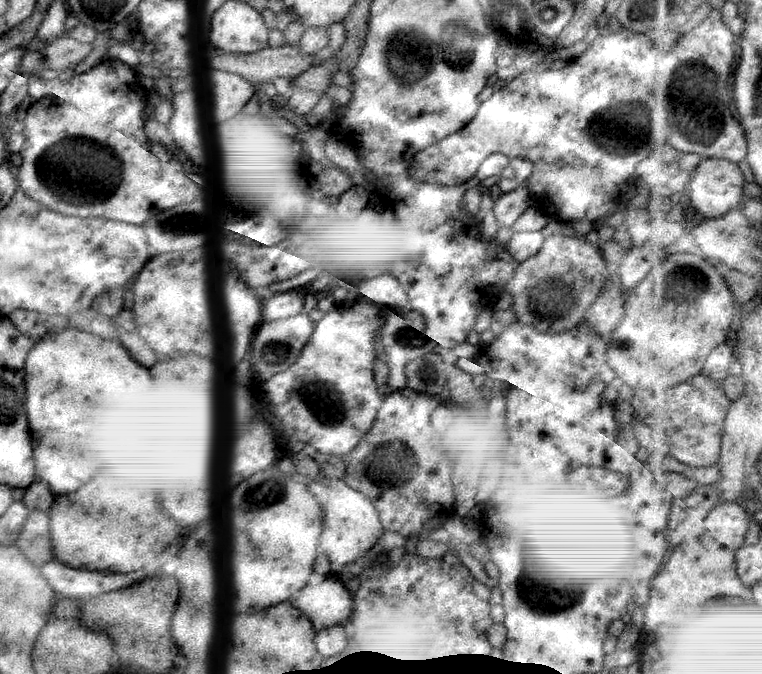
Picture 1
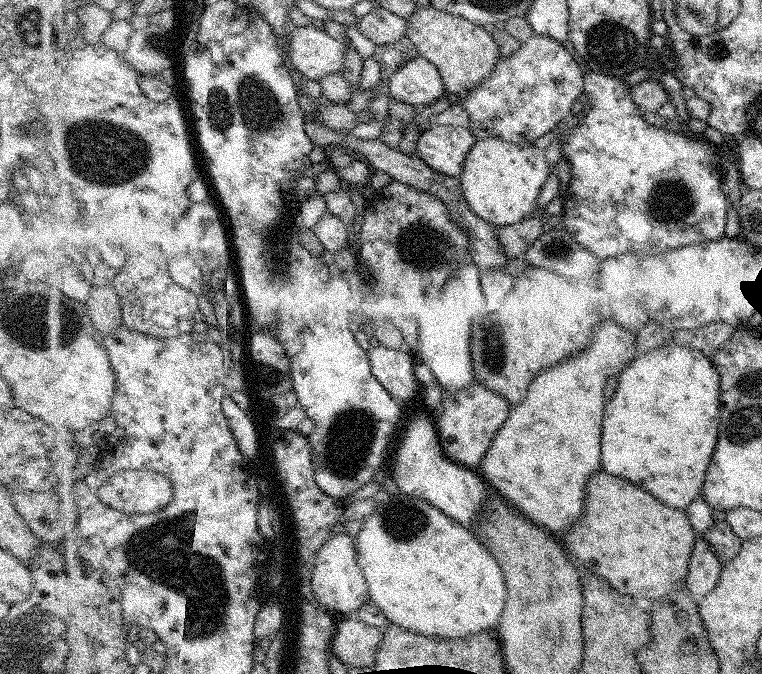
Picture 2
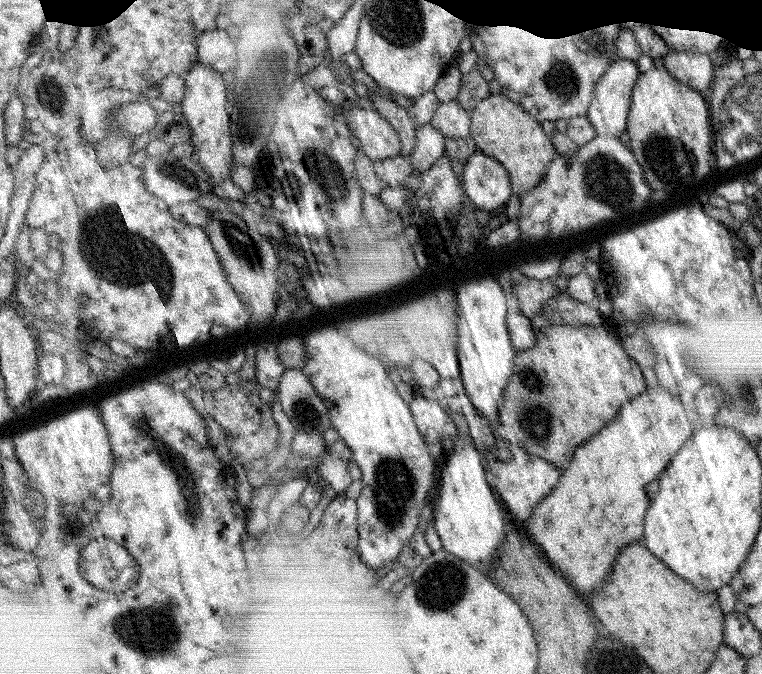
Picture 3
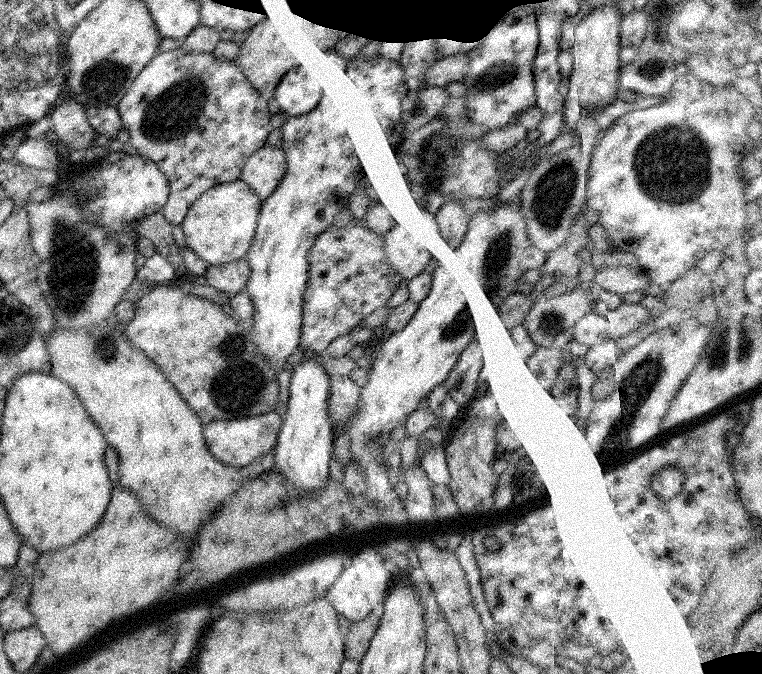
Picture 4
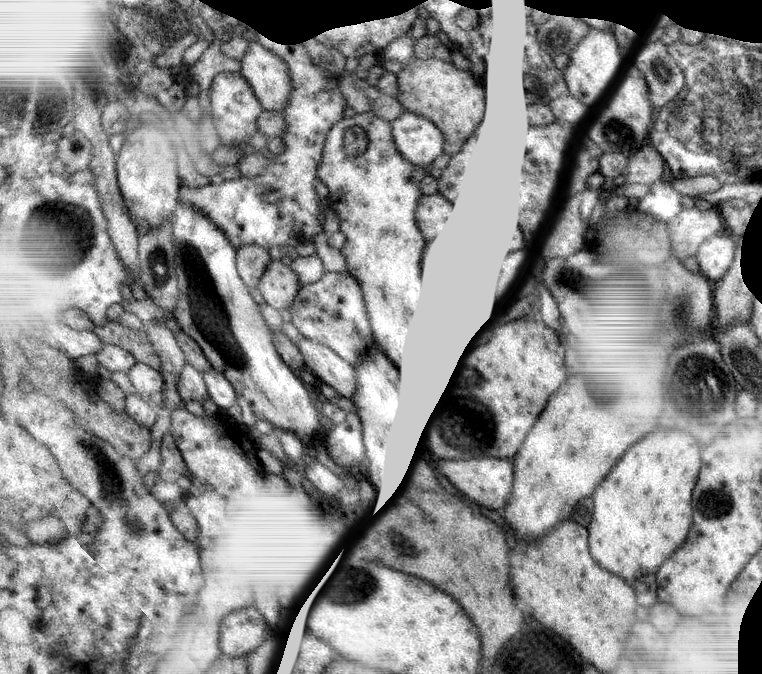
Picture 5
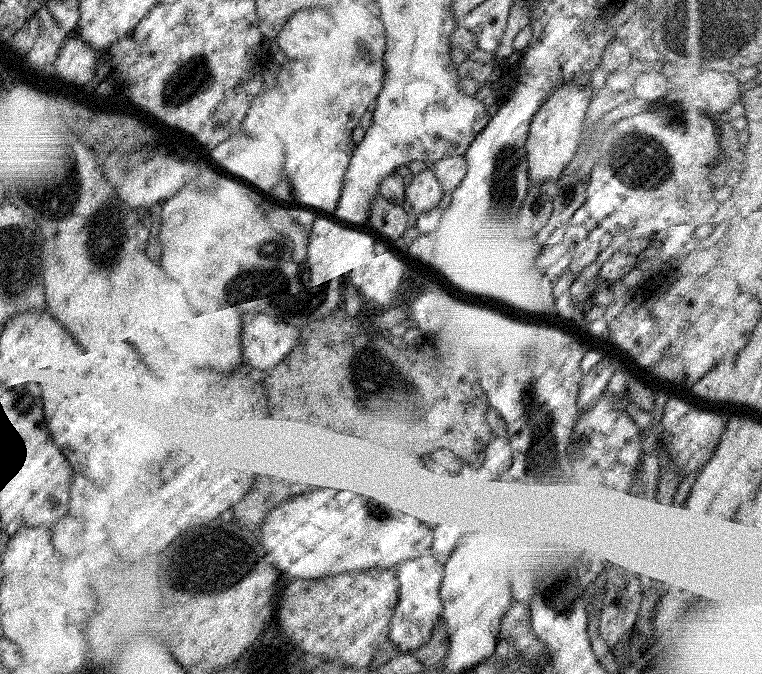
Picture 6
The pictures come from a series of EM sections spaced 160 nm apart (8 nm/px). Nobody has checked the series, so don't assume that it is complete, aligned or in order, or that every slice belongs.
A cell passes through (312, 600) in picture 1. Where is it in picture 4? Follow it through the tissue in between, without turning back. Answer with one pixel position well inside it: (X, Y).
(359, 637)

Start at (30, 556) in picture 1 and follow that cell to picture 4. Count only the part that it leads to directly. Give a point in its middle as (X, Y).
(22, 649)

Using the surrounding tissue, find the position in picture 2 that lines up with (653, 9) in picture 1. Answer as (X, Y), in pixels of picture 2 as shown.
(55, 41)

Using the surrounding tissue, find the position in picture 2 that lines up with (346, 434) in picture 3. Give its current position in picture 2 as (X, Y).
(296, 380)

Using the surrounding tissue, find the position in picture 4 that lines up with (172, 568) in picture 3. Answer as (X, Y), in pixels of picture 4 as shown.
(551, 530)

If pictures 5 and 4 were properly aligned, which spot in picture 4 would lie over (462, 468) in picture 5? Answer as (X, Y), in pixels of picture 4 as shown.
(253, 427)

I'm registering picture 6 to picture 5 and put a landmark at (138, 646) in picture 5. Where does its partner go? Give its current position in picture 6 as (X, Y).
(564, 616)

